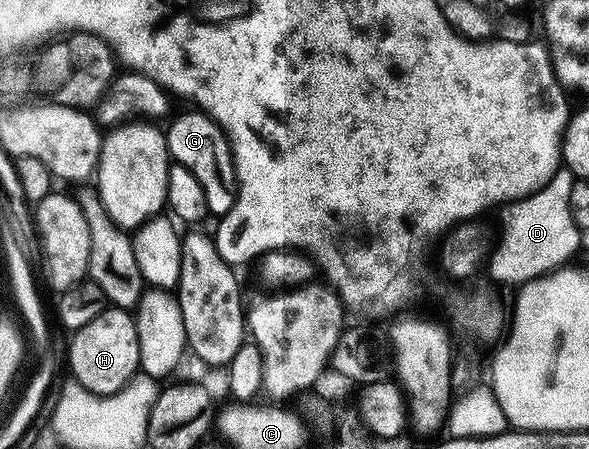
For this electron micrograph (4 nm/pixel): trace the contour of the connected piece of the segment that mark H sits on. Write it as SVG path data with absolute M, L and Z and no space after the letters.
M107 308L99 316L95 316L95 320L91 320L87 324L83 324L83 328L72 331L70 338L73 338L69 342L69 366L73 369L72 377L79 380L81 386L87 388L91 392L95 392L96 394L114 394L115 392L119 392L126 384L132 382L135 375L138 373L141 365L141 357L139 356L139 332L137 331L137 324L134 315L130 313L128 309Z

